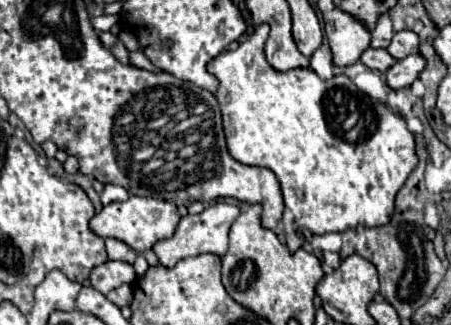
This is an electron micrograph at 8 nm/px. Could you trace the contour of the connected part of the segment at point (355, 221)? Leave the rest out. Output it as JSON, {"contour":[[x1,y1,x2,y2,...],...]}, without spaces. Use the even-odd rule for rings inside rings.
{"contour":[[261,24,237,50,231,52,223,52,221,56,217,56,211,64,209,64,209,72,217,76,219,80,219,90,217,90,217,100,223,112,223,128,225,128,225,136,227,136,227,148,231,152,231,156,243,164,249,166,265,166,271,168,279,182,281,182,281,191,284,199,284,212,282,222,285,232,285,243,291,253,295,253,302,247,303,243,312,240,313,235,327,234,327,232,343,232,347,228,355,228,355,226,383,226,391,220,393,210,395,210,395,196,401,190,401,186,405,184,407,176,411,174,411,170,417,166,417,152,415,152,415,138,413,134,407,130,405,120,399,114,393,114,385,102,373,100,367,94,363,94,349,76,339,74,333,76,331,80,323,80,319,78,311,68,293,68,287,72,279,72,273,66,269,66,269,62,265,60,263,54,263,46,265,40,269,38,269,24]]}

